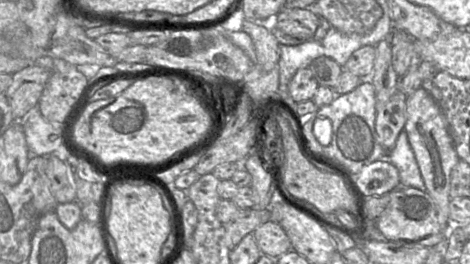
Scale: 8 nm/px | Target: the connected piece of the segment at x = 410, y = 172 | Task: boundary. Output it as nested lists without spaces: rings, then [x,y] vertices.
[[[404,129],[399,133],[395,146],[388,152],[387,158],[383,159],[388,159],[397,168],[402,185],[426,191],[419,166]]]

